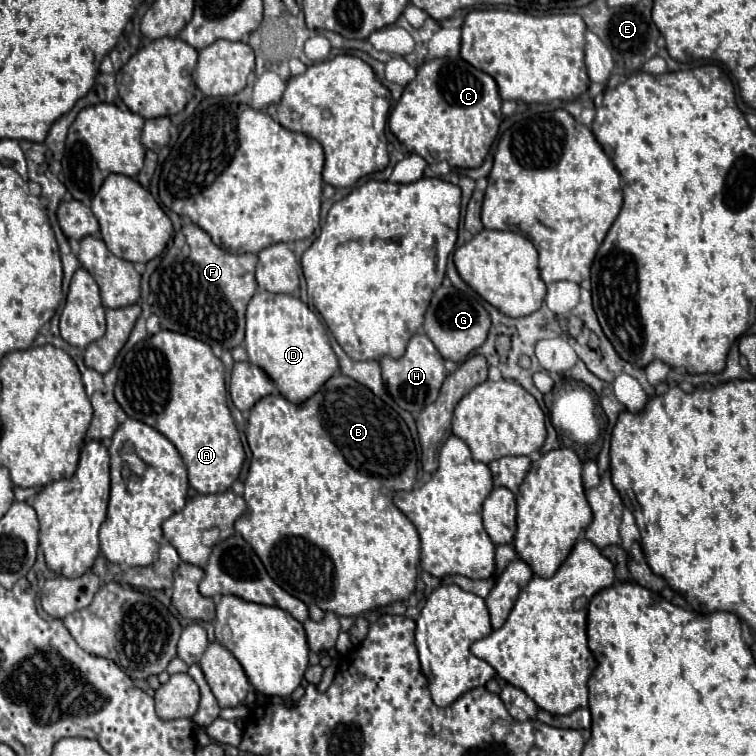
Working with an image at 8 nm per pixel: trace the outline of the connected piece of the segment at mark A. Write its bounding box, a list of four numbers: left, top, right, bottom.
[115,331,245,493]

